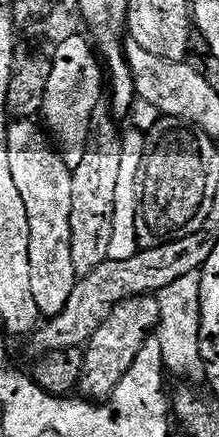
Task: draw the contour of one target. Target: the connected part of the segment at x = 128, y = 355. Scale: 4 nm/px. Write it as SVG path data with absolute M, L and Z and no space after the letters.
M156 296L135 297L119 302L109 318L103 322L103 327L95 331L83 349L85 362L79 386L80 396L93 403L108 401L115 387L119 387L123 375L131 371L131 363L135 363L139 351L143 351L143 347L160 323L161 302Z

